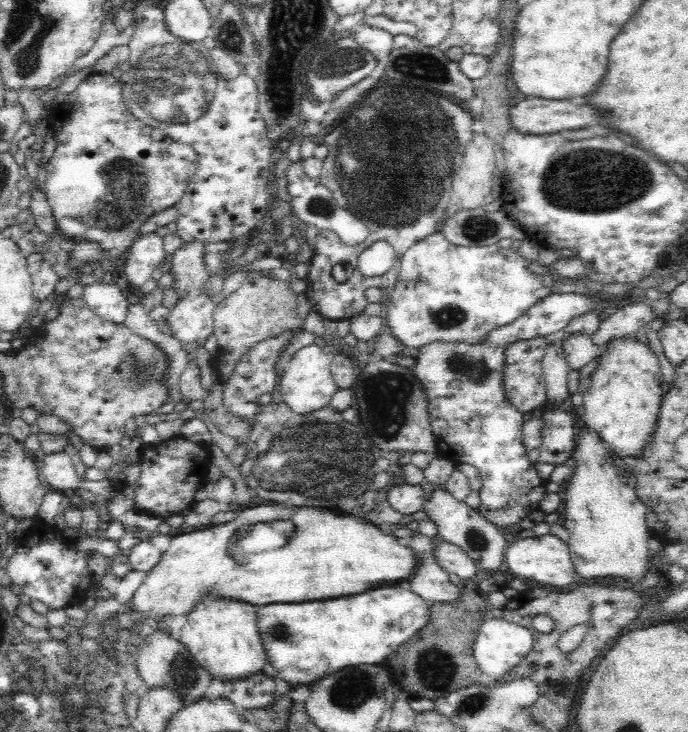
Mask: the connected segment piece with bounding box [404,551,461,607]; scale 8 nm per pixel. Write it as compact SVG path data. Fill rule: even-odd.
M430 551L414 554L414 557L414 570L404 585L422 597L428 607L440 602L450 603L460 596L461 585L450 583L449 574L436 563Z

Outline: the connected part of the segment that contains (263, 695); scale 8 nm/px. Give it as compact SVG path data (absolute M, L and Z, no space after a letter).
M260 672L244 680L225 682L222 697L235 704L239 710L258 710L274 704L276 698L274 684L274 679Z

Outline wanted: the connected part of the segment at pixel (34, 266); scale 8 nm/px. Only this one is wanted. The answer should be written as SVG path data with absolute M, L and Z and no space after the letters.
M32 252L25 257L27 272L30 274L34 298L42 301L54 293L54 286L62 278L54 271L53 264L42 254Z

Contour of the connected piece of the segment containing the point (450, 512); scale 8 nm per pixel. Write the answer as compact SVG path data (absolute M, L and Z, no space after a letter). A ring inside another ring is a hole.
M433 484L434 490L429 492L430 498L428 498L423 505L422 511L426 513L428 520L432 521L436 525L438 533L436 537L441 538L442 541L448 542L458 546L461 550L464 550L468 557L476 563L476 568L480 572L480 576L500 570L505 570L505 551L508 548L508 535L499 531L496 526L491 522L488 522L476 509L472 509L465 502L455 500L453 495L448 490L440 488Z

